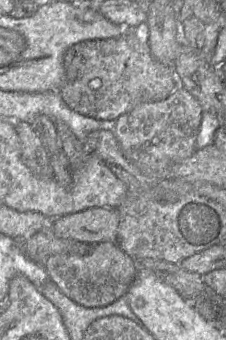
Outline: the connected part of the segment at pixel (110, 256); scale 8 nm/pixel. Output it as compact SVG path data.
M101 242L83 256L57 254L44 265L49 279L73 302L86 307L105 307L123 297L136 275L136 264L115 243Z

